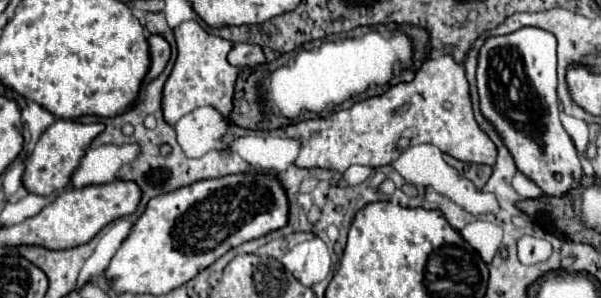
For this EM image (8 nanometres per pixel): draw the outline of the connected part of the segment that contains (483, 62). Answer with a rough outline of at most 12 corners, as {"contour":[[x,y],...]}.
{"contour":[[529,26],[479,52],[481,112],[519,172],[581,184],[559,120],[555,36]]}

